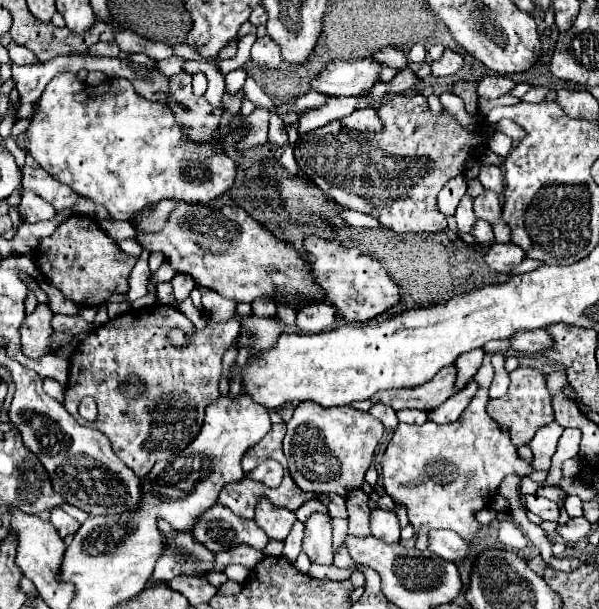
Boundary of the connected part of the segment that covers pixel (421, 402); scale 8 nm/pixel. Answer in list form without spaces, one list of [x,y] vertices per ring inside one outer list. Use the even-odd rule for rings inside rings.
[[[450,365],[446,369],[440,369],[434,375],[434,379],[422,387],[394,389],[386,397],[372,397],[372,403],[390,405],[394,411],[404,409],[404,407],[432,411],[438,405],[442,405],[450,395],[454,395],[454,391],[452,391],[454,379],[456,379],[456,367]]]

